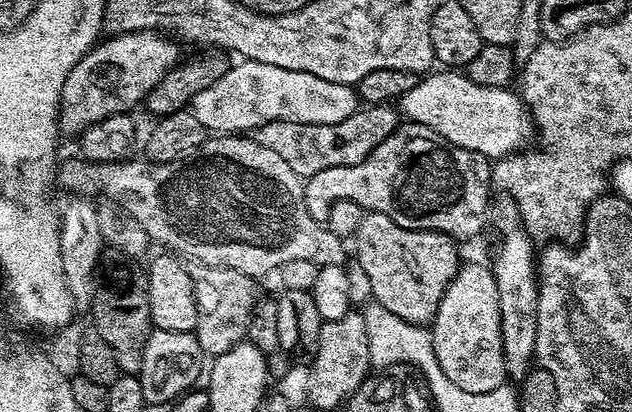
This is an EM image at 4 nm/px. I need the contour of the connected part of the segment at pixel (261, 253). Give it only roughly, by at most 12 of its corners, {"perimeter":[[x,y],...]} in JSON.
{"perimeter":[[255,137],[181,162],[63,159],[55,185],[249,278],[344,266],[345,239]]}

